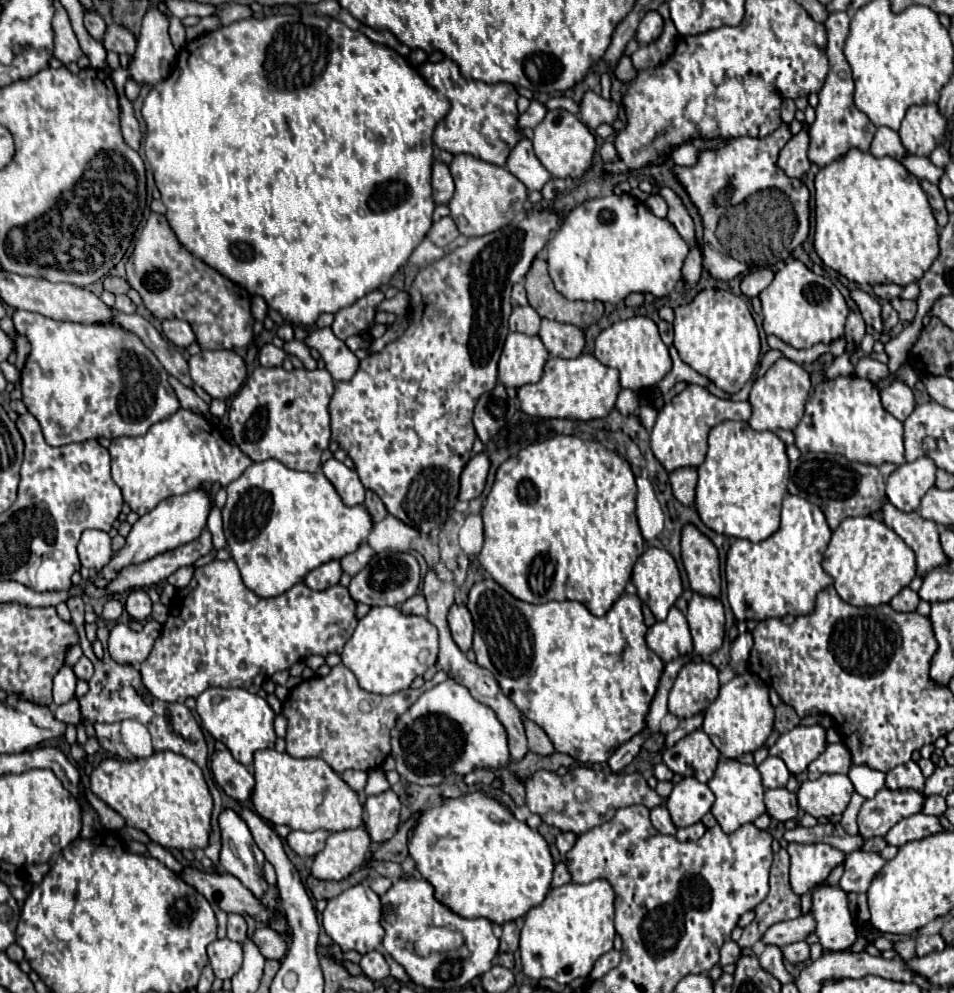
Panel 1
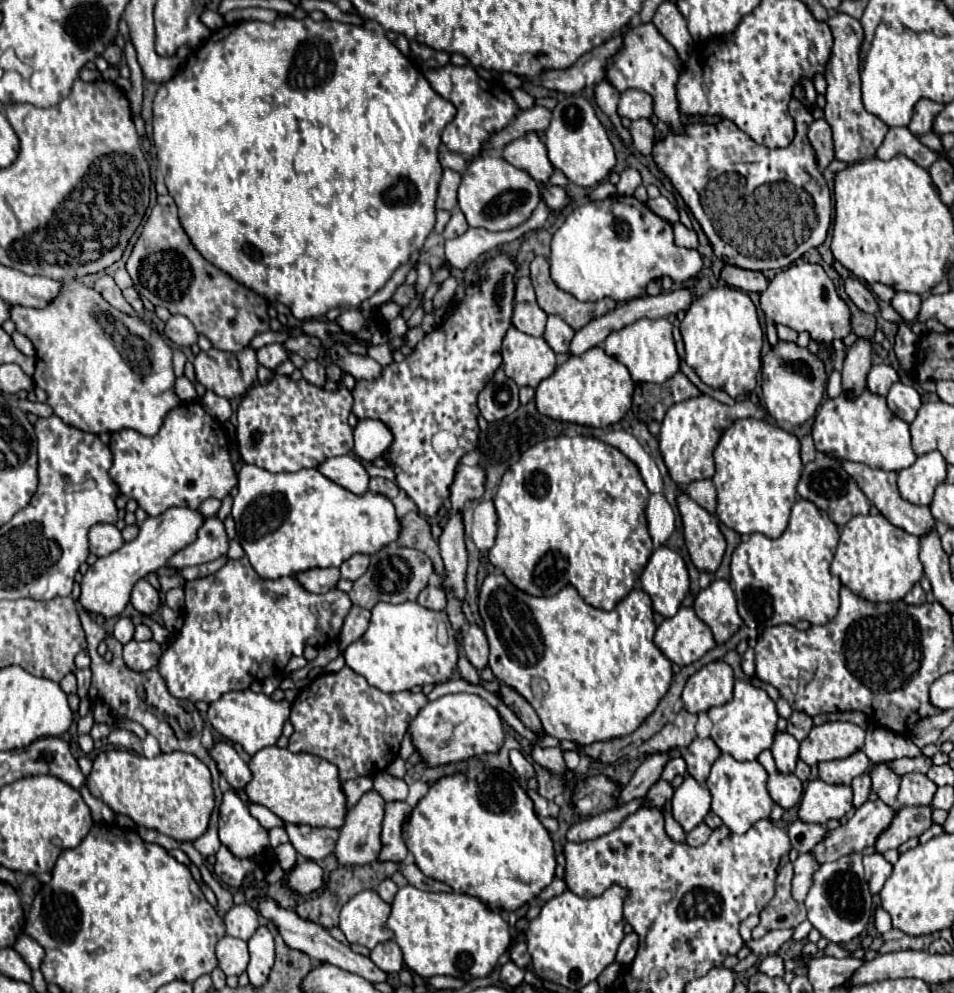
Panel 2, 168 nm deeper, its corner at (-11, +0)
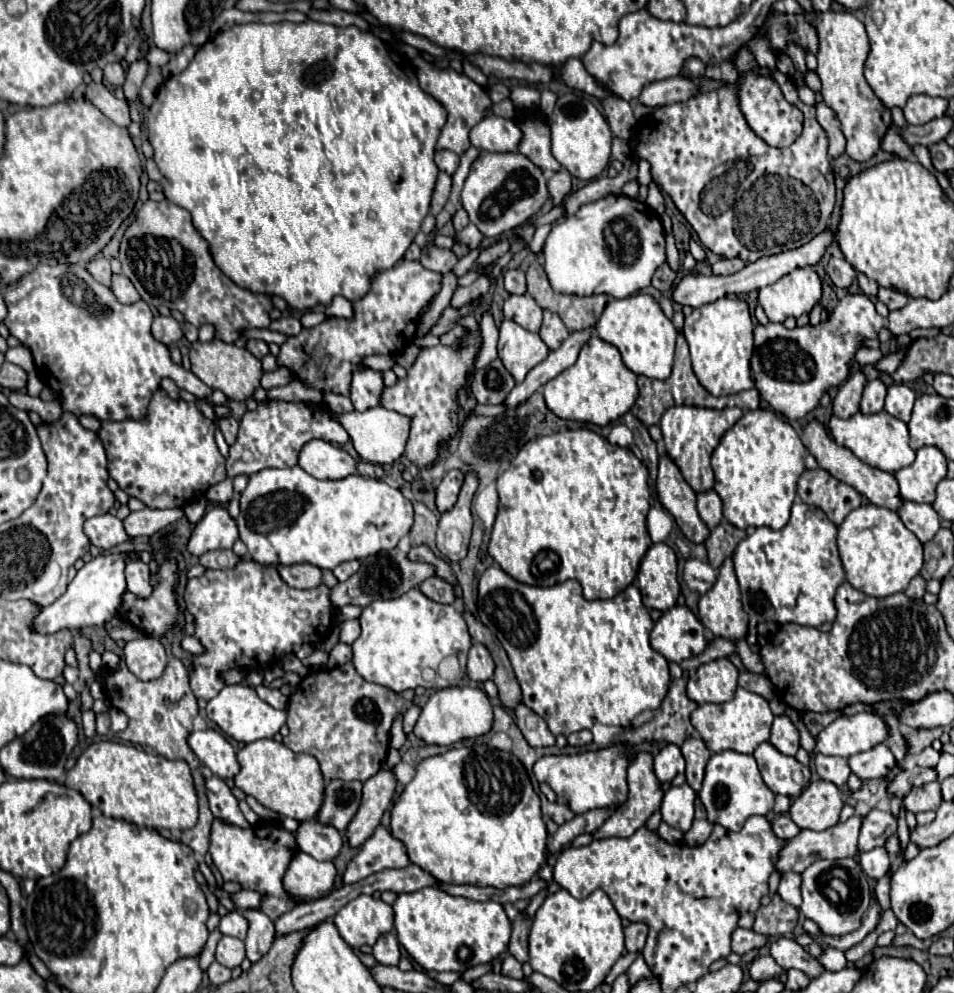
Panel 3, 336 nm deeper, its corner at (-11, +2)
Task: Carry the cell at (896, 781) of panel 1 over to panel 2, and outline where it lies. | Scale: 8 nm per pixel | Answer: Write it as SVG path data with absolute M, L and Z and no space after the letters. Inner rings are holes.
M909 772L901 780L897 802L901 806L929 806L935 790L937 786L933 780L929 780L927 774Z

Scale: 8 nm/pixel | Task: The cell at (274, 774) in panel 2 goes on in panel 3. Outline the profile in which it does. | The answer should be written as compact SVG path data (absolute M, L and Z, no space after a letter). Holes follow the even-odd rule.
M263 738L251 744L245 744L237 752L237 762L241 770L233 778L235 786L241 788L245 794L253 796L259 804L277 812L279 816L289 816L299 822L317 818L319 806L323 802L325 780L313 756L291 752L285 744L275 742L271 738Z

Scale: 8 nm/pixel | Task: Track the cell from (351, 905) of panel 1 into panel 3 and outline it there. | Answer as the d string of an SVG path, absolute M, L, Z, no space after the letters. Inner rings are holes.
M361 894L349 904L345 904L333 916L333 922L339 930L339 936L349 946L373 946L379 936L393 930L393 908L383 900Z

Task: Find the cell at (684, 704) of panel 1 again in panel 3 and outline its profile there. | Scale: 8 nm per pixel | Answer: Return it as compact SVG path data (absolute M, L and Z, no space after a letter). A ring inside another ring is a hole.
M719 658L699 666L697 674L687 682L687 696L697 704L721 704L733 700L735 688L737 668L729 662L729 658Z

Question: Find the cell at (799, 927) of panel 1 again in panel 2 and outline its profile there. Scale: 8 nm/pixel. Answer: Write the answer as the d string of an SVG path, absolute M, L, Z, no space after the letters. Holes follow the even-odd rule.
M773 930L769 934L765 934L763 938L759 940L749 940L745 942L753 954L757 956L769 956L769 954L775 954L787 940L791 940L793 936L793 930Z

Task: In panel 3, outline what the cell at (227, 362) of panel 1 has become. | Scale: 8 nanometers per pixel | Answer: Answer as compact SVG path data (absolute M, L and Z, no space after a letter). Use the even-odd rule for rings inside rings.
M211 340L211 342L193 342L189 348L191 356L191 372L199 376L209 388L221 390L229 400L243 402L247 400L255 388L259 388L259 380L263 376L261 362L247 350L237 348L235 344L225 344L223 340Z

